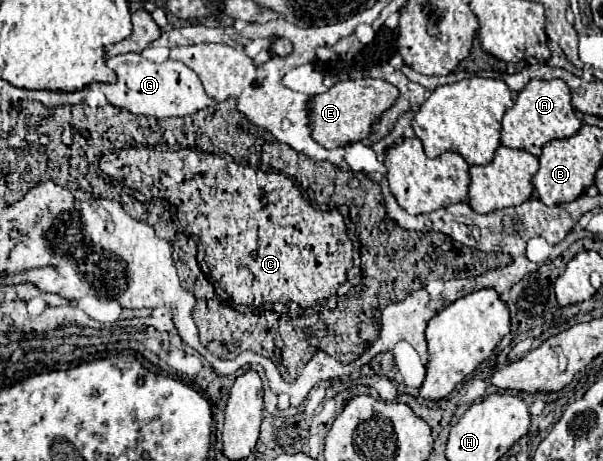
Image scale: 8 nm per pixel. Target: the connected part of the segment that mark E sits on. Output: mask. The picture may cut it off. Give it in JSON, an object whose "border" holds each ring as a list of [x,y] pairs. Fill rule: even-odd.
{"border":[[[347,79],[339,81],[333,87],[329,87],[325,93],[313,95],[307,111],[309,111],[309,127],[311,137],[327,147],[343,147],[355,141],[365,139],[369,135],[369,127],[385,107],[393,105],[393,99],[397,99],[397,87],[383,79]]]}

